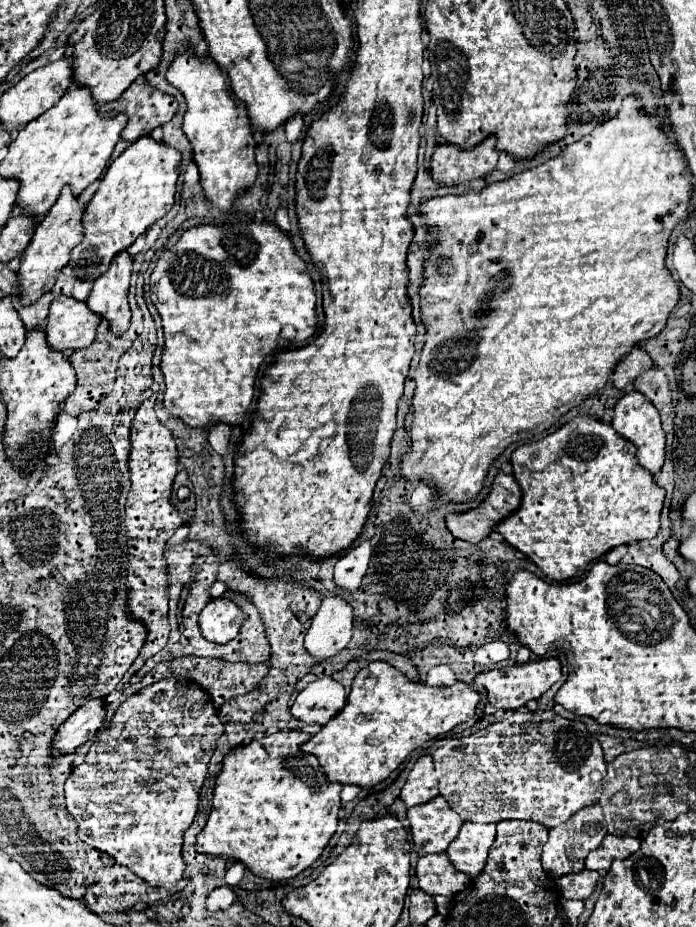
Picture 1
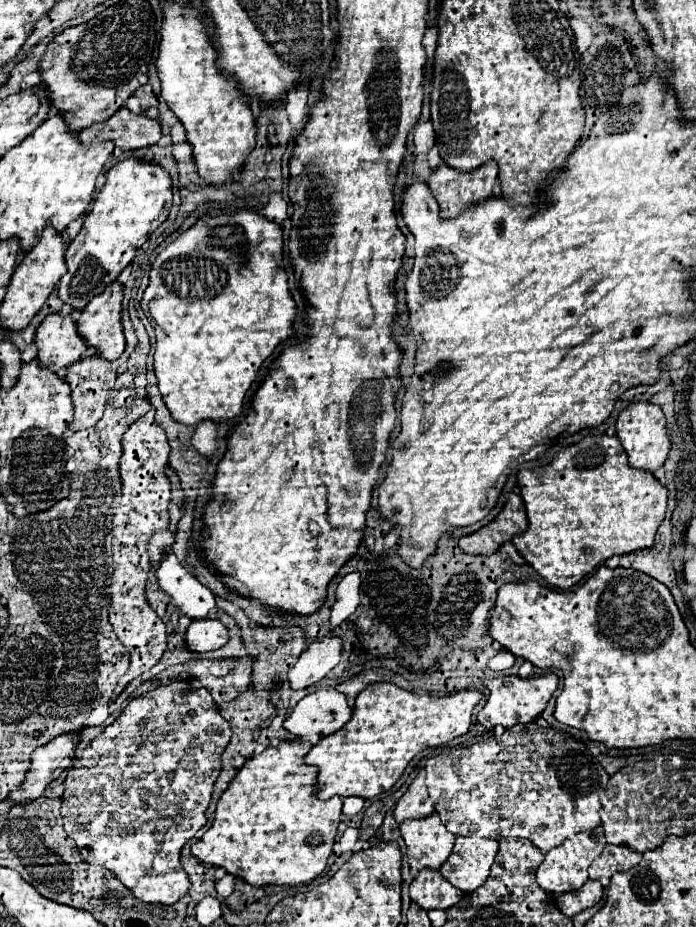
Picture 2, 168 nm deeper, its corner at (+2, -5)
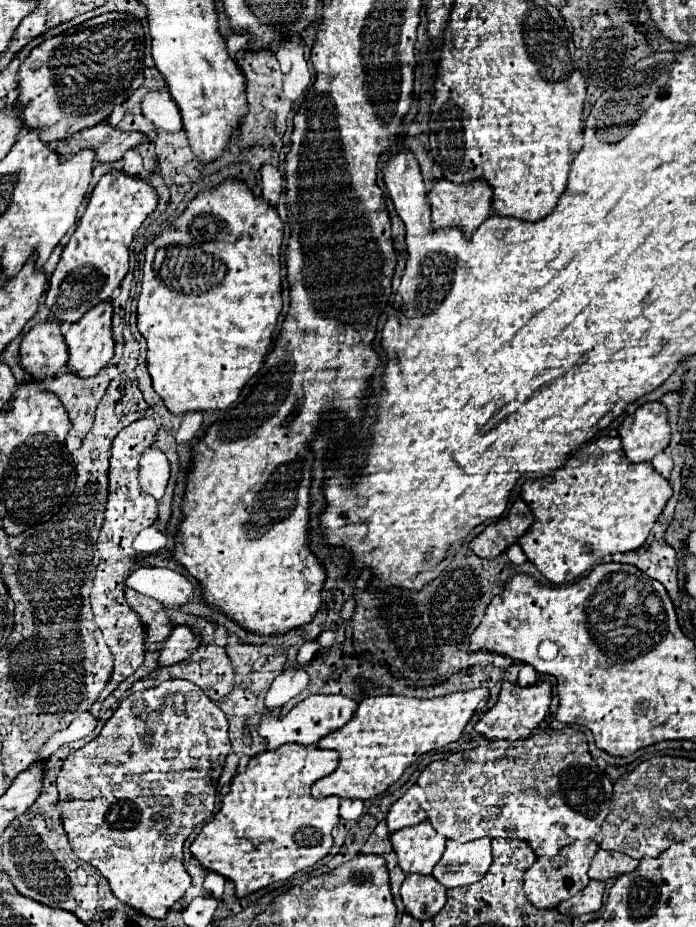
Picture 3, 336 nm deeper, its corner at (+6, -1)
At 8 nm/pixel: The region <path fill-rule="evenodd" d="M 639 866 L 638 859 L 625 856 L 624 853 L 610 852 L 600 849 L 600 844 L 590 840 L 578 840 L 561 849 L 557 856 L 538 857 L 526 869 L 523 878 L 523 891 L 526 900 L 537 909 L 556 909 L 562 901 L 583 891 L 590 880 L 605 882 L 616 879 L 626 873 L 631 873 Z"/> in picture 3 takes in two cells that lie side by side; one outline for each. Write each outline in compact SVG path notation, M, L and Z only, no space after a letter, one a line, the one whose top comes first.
M578 840L561 849L557 856L538 857L524 873L523 891L526 900L533 904L534 908L540 910L556 909L562 901L569 900L570 897L583 891L590 882L588 876L589 866L599 848L600 844L593 841Z
M599 848L591 860L588 876L590 880L605 882L608 879L616 879L621 875L631 873L637 869L637 866L639 866L638 859L632 859L624 853Z

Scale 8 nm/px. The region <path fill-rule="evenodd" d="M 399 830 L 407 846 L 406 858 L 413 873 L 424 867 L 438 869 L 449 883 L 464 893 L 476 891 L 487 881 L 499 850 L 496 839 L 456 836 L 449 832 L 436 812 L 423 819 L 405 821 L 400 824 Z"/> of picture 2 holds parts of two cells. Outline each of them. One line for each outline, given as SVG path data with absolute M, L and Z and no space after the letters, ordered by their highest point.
M439 813L405 821L399 830L407 846L406 858L413 873L424 867L439 870L454 849L456 835L443 825Z
M456 836L451 855L438 871L457 889L472 893L487 881L498 850L496 839Z

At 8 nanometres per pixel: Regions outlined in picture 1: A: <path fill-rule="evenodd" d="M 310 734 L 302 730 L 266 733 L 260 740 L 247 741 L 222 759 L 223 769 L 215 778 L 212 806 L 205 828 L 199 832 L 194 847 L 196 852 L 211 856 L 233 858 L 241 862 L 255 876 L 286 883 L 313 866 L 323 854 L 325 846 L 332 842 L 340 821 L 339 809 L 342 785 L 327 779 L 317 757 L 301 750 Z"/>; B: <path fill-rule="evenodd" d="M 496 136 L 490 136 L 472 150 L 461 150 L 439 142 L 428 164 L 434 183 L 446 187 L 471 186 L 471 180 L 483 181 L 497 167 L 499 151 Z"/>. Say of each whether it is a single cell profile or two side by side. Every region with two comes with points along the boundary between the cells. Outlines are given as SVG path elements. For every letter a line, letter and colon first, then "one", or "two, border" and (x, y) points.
A: one
B: one

